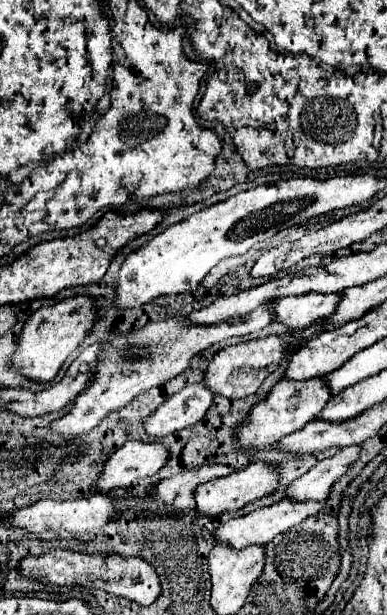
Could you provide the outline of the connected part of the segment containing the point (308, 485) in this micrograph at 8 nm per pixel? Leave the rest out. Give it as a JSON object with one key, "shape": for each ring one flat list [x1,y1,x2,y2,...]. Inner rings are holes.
{"shape":[[361,446,339,448,333,458,321,460,315,468,311,468,305,476,295,480,287,488,287,498,305,502,305,500,325,500,331,492,331,486,351,468,353,462,359,460]]}

